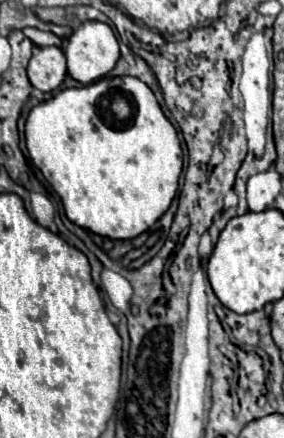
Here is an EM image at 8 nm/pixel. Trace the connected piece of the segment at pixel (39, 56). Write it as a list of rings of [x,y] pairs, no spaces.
[[[36,47],[28,63],[28,79],[42,93],[50,93],[62,85],[66,77],[64,53],[58,47]]]

